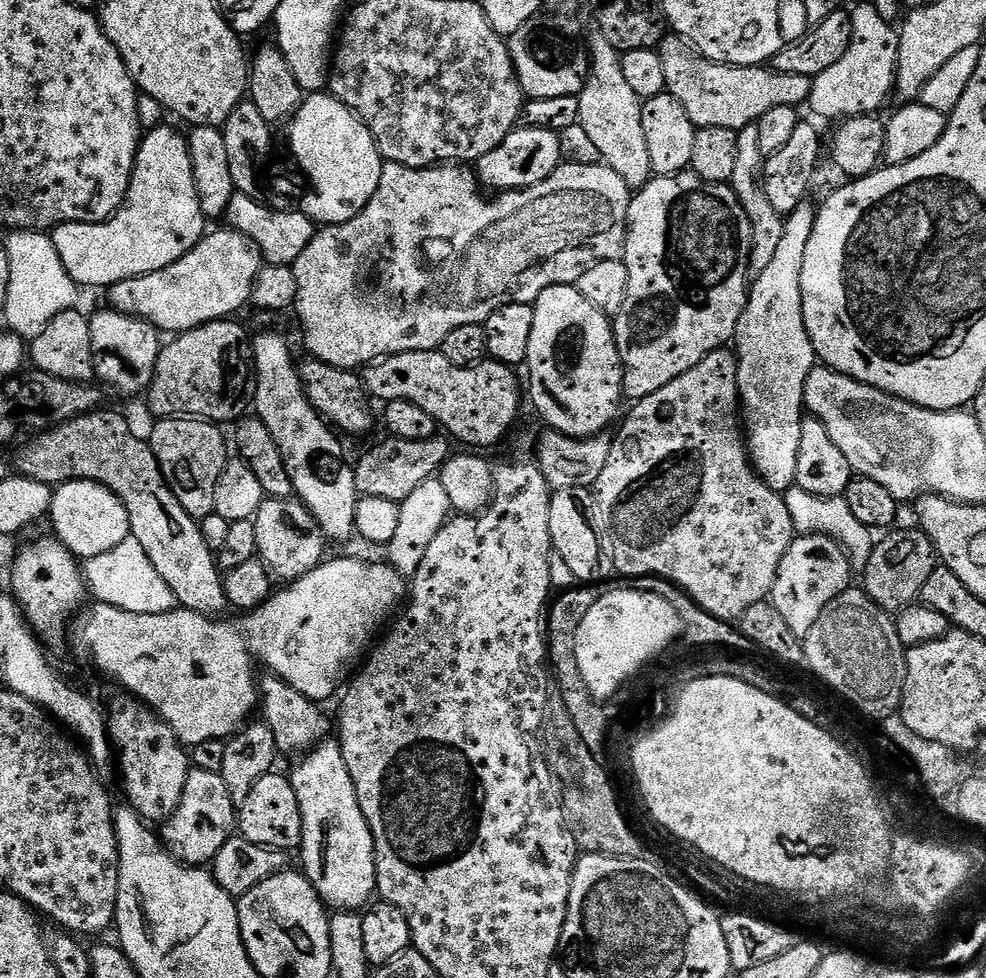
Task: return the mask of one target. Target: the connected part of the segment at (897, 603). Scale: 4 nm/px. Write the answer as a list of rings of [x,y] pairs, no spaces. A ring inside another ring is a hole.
[[[919,527],[899,528],[881,535],[884,537],[881,540],[879,537],[873,543],[870,558],[862,569],[864,591],[879,608],[889,614],[899,614],[905,608],[913,607],[919,601],[922,586],[926,586],[926,578],[930,578],[938,566],[934,546]]]

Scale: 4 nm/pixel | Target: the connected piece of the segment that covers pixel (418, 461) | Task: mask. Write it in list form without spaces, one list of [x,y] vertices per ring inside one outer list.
[[[440,434],[426,438],[422,442],[406,442],[406,438],[397,436],[384,438],[381,444],[376,444],[369,452],[362,453],[360,461],[355,461],[352,473],[357,493],[361,497],[386,498],[395,504],[410,498],[410,494],[414,494],[414,490],[418,490],[422,482],[433,479],[448,461],[450,449],[447,442],[449,443]]]

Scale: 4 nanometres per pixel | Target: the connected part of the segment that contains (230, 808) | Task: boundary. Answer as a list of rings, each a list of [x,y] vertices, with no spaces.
[[[192,768],[178,810],[163,825],[162,844],[177,860],[189,866],[208,866],[238,828],[238,805],[230,798],[219,772]]]

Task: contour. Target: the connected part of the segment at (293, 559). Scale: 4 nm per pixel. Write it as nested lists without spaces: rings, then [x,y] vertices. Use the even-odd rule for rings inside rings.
[[[266,498],[252,520],[256,535],[256,556],[268,568],[273,581],[300,580],[326,559],[326,537],[321,531],[312,511],[299,498],[273,500]],[[284,580],[284,581],[280,581]]]

